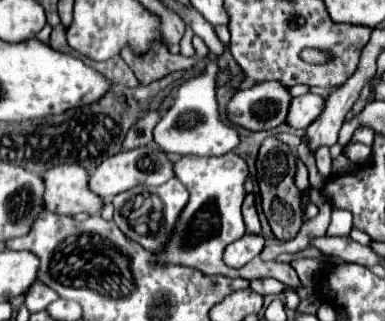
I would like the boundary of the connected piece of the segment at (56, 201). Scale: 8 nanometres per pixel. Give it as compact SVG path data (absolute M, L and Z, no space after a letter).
M57 165L41 175L45 183L43 207L45 211L73 217L77 213L97 215L101 199L87 191L87 171L79 165Z

